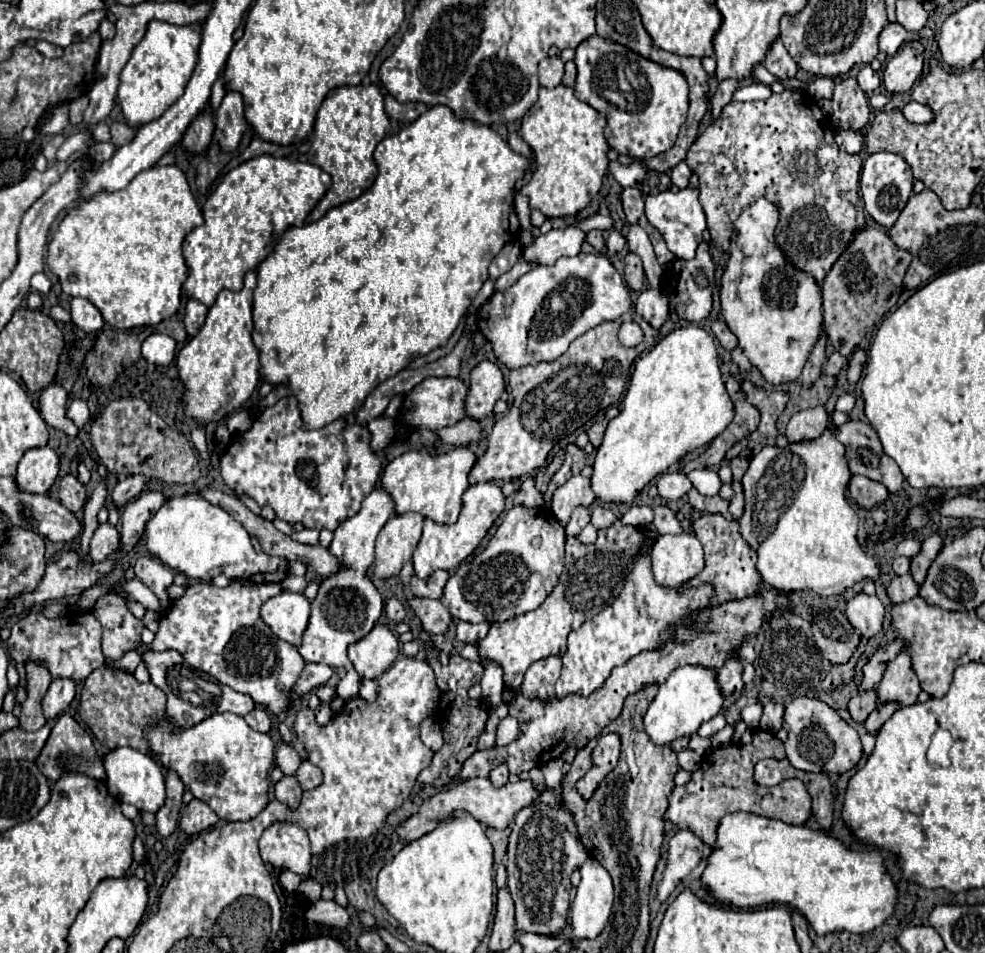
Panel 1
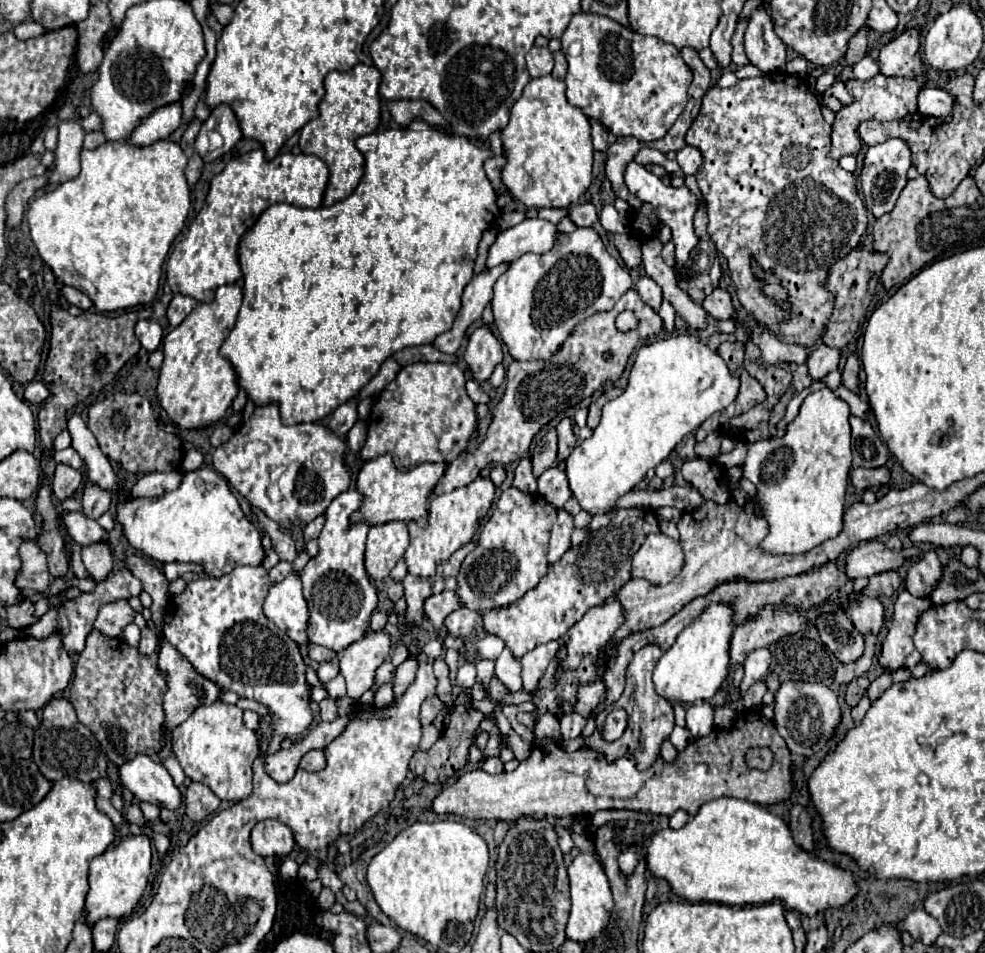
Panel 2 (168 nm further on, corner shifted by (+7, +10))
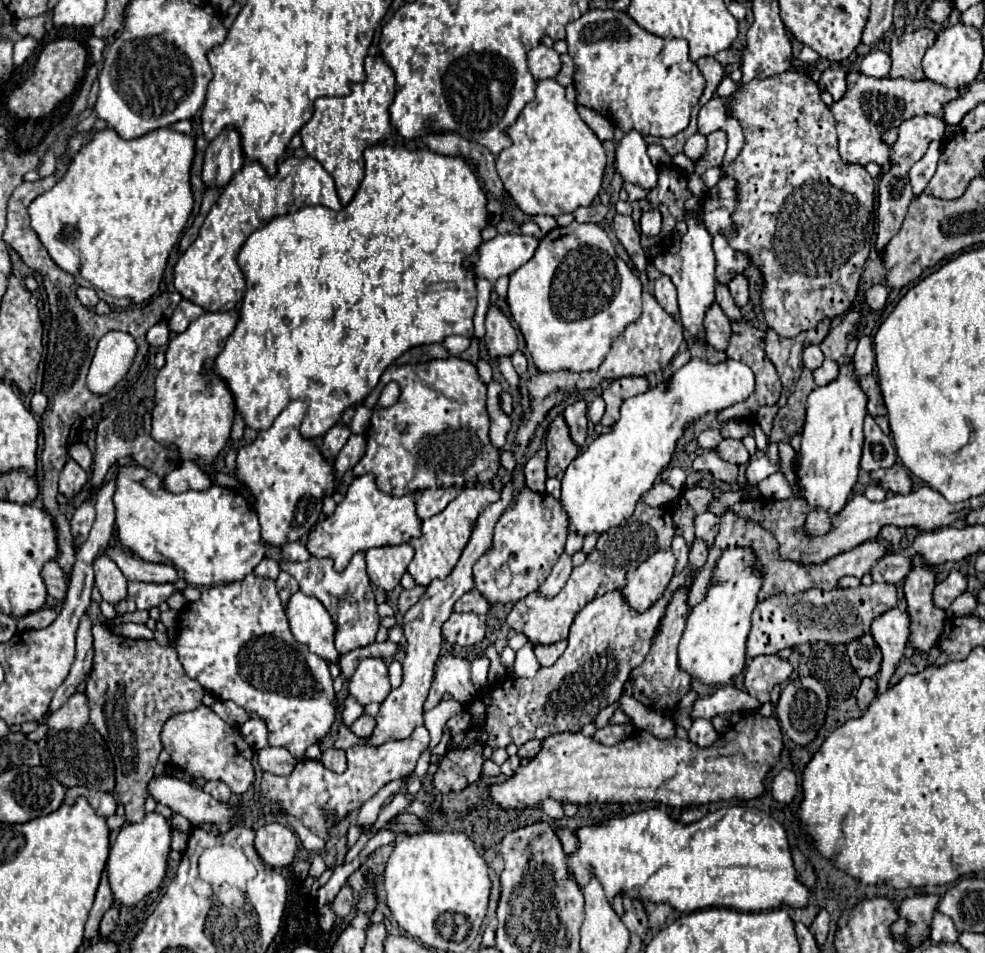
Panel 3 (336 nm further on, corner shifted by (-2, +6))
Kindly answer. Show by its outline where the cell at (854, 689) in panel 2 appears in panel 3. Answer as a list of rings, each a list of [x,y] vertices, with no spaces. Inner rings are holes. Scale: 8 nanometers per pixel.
[[[864,678],[860,688],[858,688],[858,694],[856,694],[860,710],[866,710],[868,704],[874,700],[874,696],[876,696],[876,680],[874,678]]]

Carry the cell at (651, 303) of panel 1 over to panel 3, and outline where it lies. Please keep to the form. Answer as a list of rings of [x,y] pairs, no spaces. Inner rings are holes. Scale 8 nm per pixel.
[[[660,276],[654,282],[654,298],[656,302],[668,312],[668,314],[676,314],[678,312],[678,302],[676,302],[676,288],[672,284],[672,280],[668,280],[668,276]]]

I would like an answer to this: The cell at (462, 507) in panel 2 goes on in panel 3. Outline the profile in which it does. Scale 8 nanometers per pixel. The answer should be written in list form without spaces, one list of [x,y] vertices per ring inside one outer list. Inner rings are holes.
[[[476,484],[476,486],[464,488],[460,492],[460,496],[456,496],[442,512],[438,512],[436,516],[422,522],[422,536],[410,540],[416,554],[408,566],[408,572],[414,576],[416,584],[428,586],[432,580],[446,578],[454,570],[464,546],[468,544],[468,540],[472,536],[478,516],[498,498],[500,498],[500,492],[494,490],[490,484]]]

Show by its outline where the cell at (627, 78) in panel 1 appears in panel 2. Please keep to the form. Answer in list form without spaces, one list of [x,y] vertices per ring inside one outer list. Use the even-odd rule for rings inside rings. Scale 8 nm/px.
[[[593,12],[575,14],[561,36],[561,44],[569,62],[565,76],[569,104],[599,120],[615,136],[633,136],[641,142],[659,140],[681,116],[693,76],[673,44],[643,36]]]

